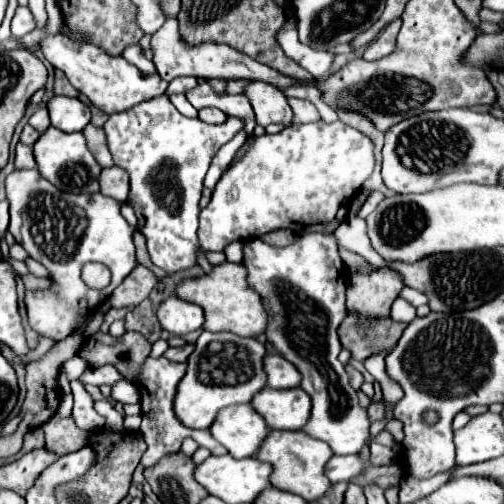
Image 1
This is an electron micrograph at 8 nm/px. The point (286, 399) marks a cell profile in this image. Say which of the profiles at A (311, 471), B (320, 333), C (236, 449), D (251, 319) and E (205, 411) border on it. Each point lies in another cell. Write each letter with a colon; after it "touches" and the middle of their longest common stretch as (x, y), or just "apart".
A: touches (286, 429)
B: touches (311, 405)
C: touches (260, 415)
D: apart
E: touches (257, 394)

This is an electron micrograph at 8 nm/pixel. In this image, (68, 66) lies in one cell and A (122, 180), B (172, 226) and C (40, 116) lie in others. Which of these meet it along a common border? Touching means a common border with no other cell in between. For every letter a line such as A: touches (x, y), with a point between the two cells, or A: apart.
A: apart
B: touches (137, 104)
C: apart

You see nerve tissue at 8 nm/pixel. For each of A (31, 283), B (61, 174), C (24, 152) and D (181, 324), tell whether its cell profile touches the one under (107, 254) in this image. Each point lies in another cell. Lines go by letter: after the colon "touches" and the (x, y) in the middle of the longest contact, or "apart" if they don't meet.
A: touches (43, 289)
B: touches (62, 189)
C: touches (26, 168)
D: apart

